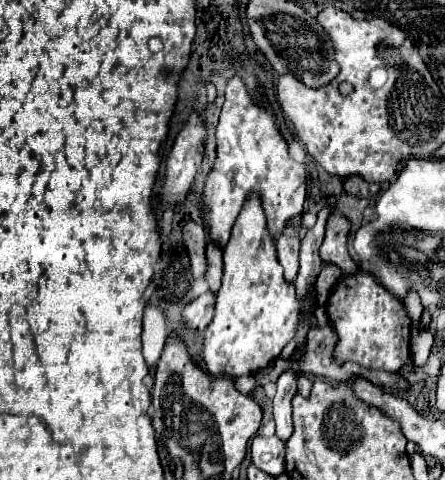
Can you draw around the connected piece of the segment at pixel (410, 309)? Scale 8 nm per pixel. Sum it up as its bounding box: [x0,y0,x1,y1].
[403,289,423,321]

